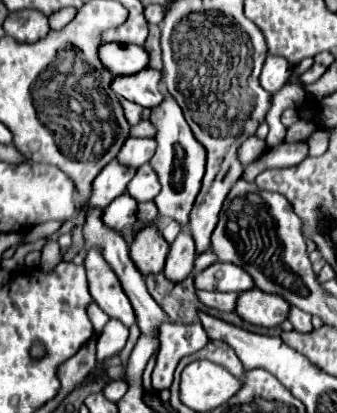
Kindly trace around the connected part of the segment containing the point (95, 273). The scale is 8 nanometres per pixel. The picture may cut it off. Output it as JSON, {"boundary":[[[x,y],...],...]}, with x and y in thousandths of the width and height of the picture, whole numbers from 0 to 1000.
{"boundary":[[[279,596],[255,615],[255,663],[261,663],[261,688],[267,688],[267,712],[279,731],[326,765],[356,775],[374,794],[404,785],[398,746],[380,726],[380,717],[362,702],[362,688],[350,668],[338,663],[332,644],[309,630],[297,596]]]}

